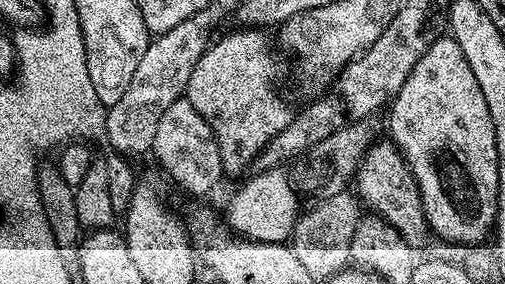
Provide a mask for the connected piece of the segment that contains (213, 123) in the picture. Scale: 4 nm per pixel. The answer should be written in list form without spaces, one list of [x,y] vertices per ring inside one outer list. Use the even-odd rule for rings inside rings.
[[[242,26],[239,32],[230,32],[213,41],[206,49],[205,54],[192,66],[192,78],[188,78],[188,86],[184,93],[184,99],[192,102],[192,107],[204,122],[212,130],[216,142],[220,146],[220,162],[223,173],[227,177],[238,176],[247,167],[253,165],[257,156],[262,153],[264,146],[292,122],[295,109],[289,108],[284,101],[278,97],[278,64],[269,56],[270,40],[265,36],[265,31],[254,26]]]

